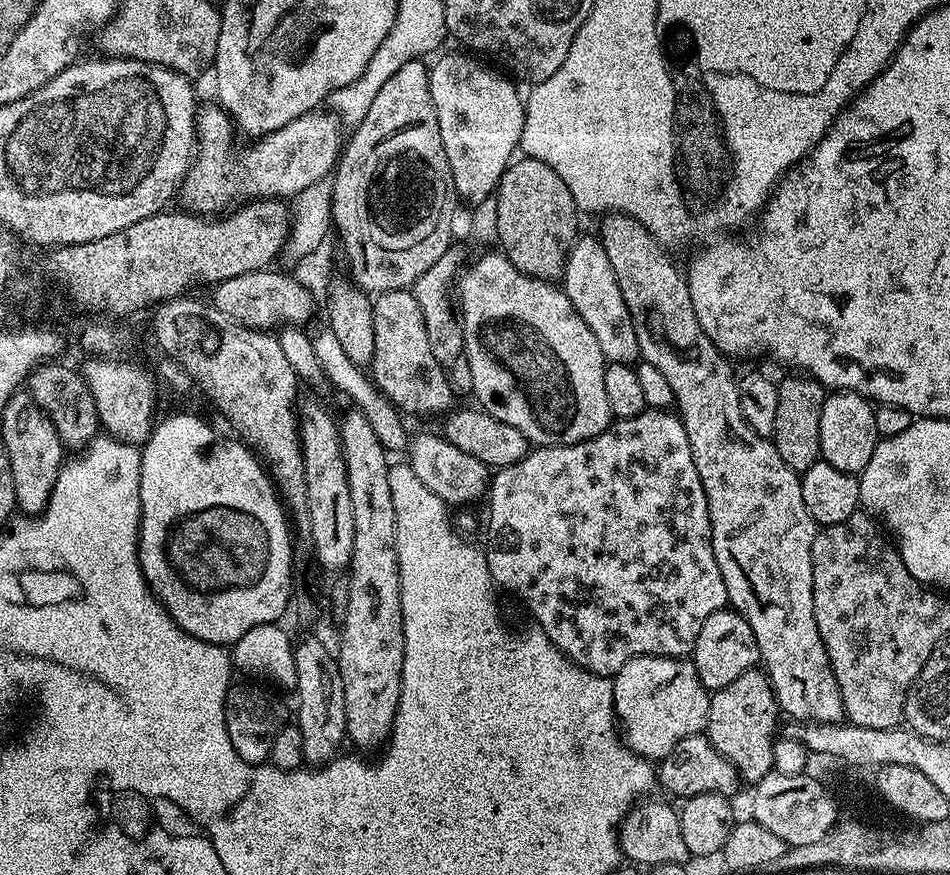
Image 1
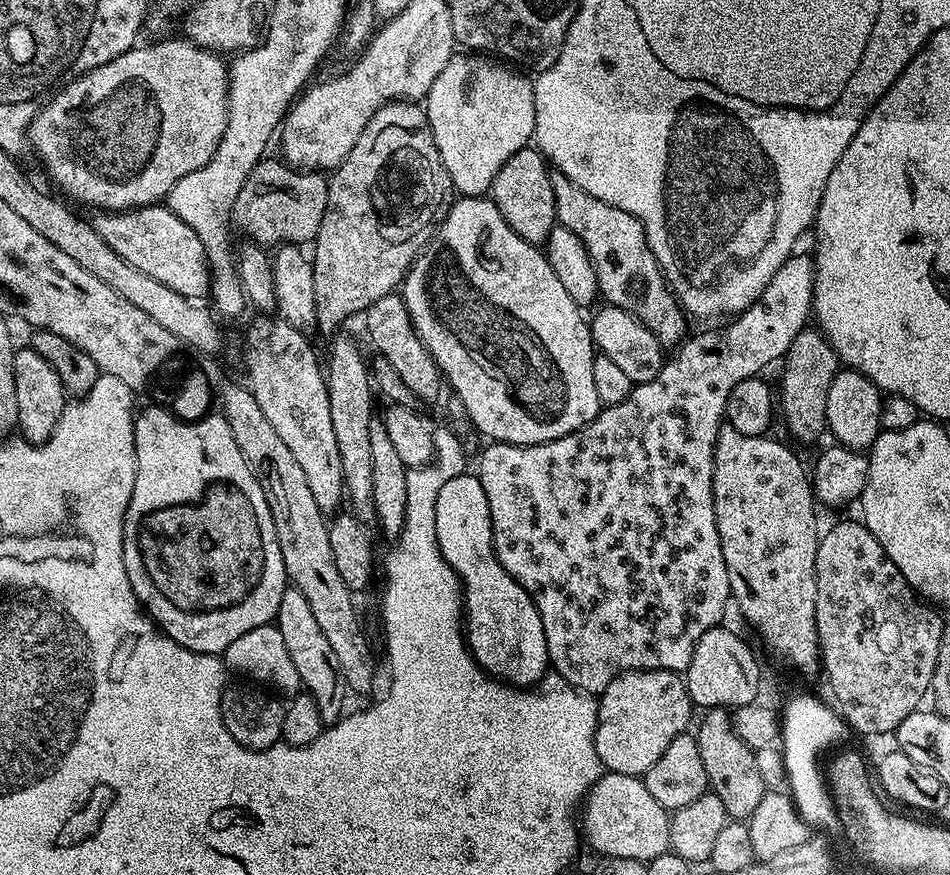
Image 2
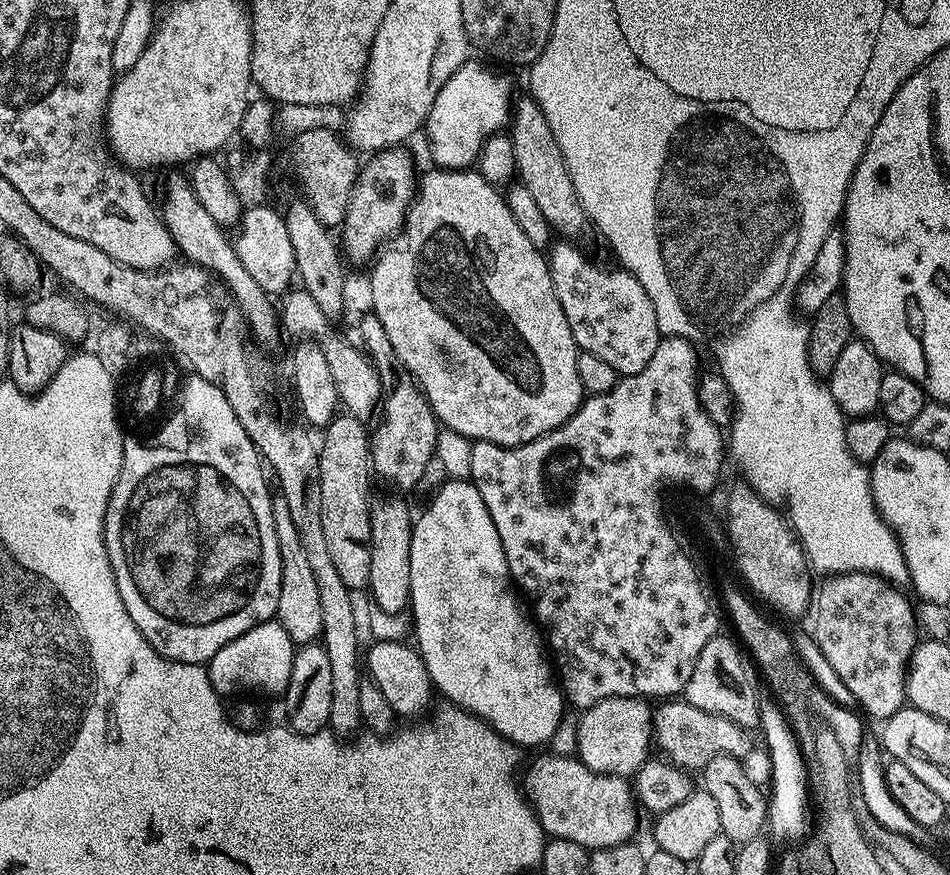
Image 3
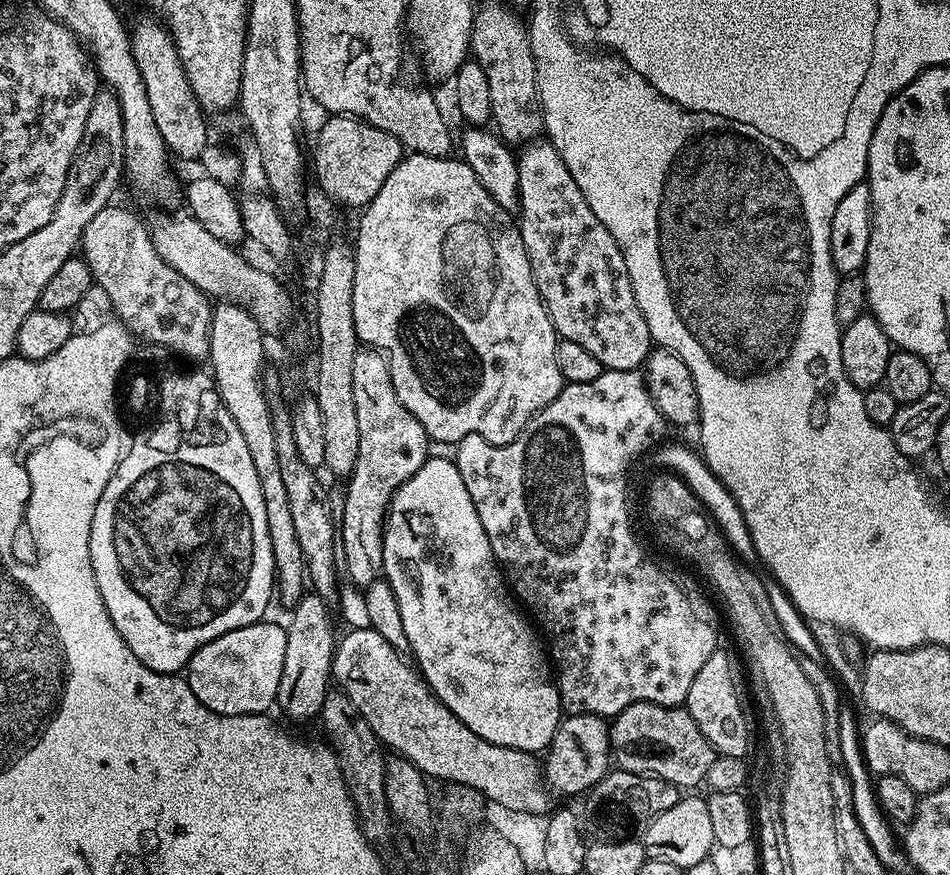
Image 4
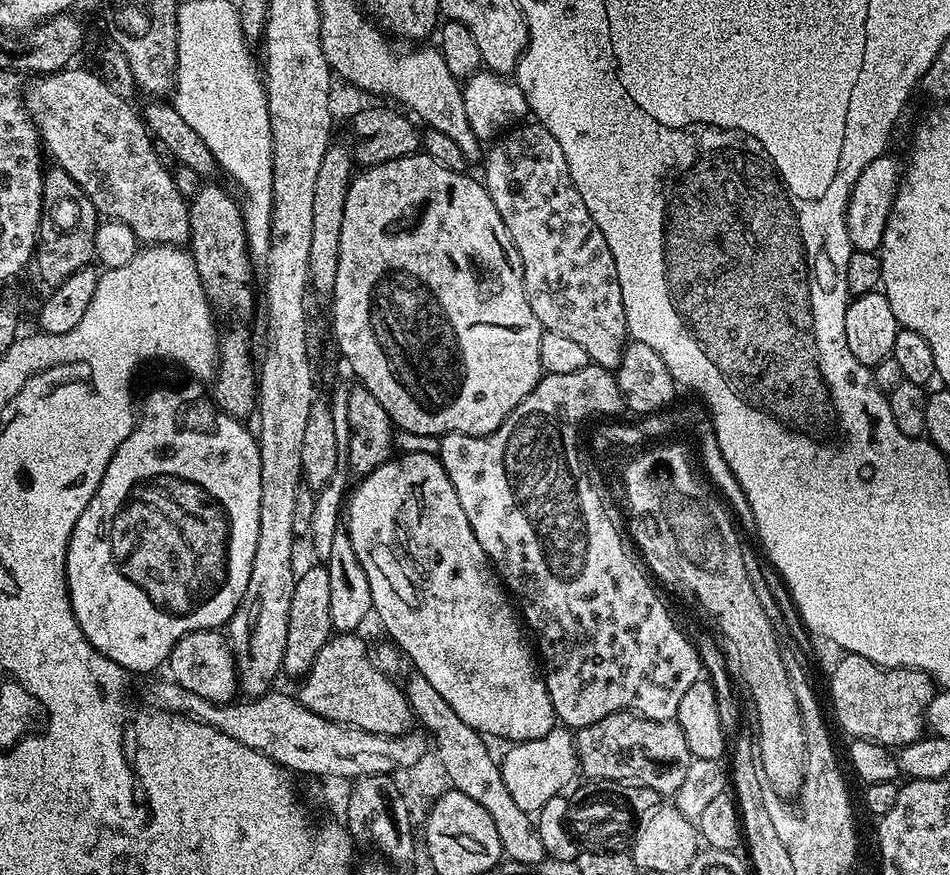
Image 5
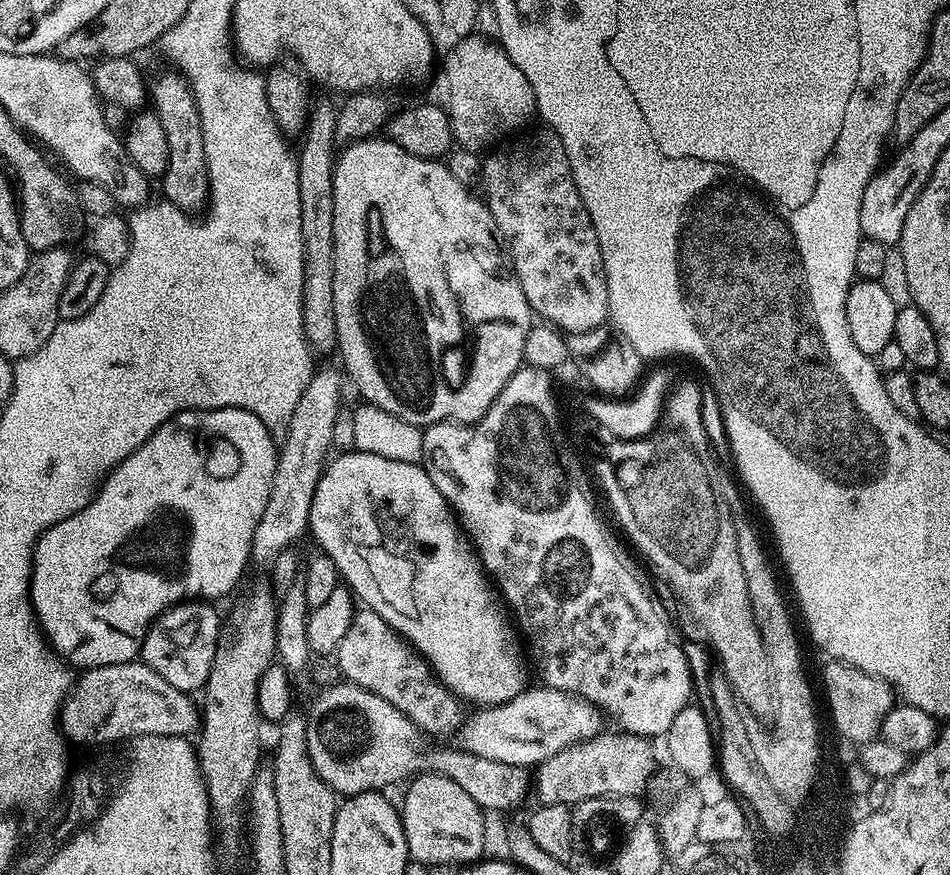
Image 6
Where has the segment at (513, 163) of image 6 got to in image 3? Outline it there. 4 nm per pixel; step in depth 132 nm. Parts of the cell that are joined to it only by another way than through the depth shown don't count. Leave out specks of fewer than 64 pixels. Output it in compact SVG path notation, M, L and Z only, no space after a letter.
M560 238L557 241L551 245L546 259L554 282L554 294L558 294L558 302L562 302L562 314L566 314L566 322L570 322L570 334L574 334L577 349L604 359L620 376L636 376L646 370L646 362L654 358L662 333L654 302L650 302L646 290L642 290L642 282L638 282L638 278L623 266L607 268L604 264L592 264L591 258L582 249L575 248L571 239Z

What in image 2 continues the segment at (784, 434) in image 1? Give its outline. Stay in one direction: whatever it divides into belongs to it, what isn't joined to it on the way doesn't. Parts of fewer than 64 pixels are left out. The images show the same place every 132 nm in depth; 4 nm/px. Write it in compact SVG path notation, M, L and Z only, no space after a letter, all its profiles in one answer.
M805 326L790 342L790 350L786 350L782 361L784 373L780 376L778 386L778 412L784 415L784 424L788 432L800 444L812 444L820 435L825 435L826 394L830 390L830 382L834 382L836 373L841 371L840 357L832 349L832 343L824 337L824 333L816 326Z

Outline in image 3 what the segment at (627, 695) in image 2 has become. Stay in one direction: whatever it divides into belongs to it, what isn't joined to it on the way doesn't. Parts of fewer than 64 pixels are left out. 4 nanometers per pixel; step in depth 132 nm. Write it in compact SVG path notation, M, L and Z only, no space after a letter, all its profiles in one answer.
M611 696L594 706L583 709L579 713L580 720L576 724L576 751L575 755L590 770L598 774L610 774L611 776L635 777L636 772L649 760L650 752L654 744L652 734L653 705L647 699L639 696Z

